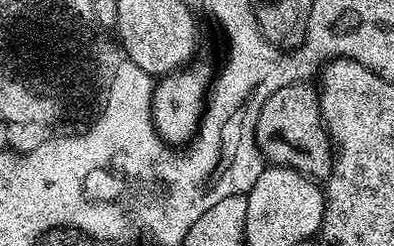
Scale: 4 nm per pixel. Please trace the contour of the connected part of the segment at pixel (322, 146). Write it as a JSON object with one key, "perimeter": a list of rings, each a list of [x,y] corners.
{"perimeter":[[[302,82],[283,86],[283,90],[275,90],[275,94],[271,94],[267,102],[263,102],[263,110],[259,110],[253,137],[257,140],[257,148],[262,157],[270,165],[293,168],[296,172],[321,182],[333,168],[335,149],[329,143],[325,125],[321,123],[321,98],[318,89],[311,85],[312,83]]]}

